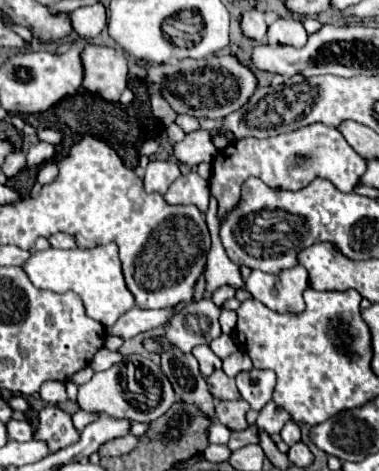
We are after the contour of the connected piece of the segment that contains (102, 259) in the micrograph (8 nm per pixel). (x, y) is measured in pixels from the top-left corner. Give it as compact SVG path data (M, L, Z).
M115 243L99 245L93 249L75 247L69 251L55 249L55 247L49 247L45 251L33 249L31 259L27 259L27 263L23 263L21 269L27 273L31 283L39 289L49 289L55 293L65 293L65 291L77 293L85 305L87 315L91 319L101 321L105 327L113 325L119 319L119 315L135 307L135 297L131 295L123 279Z

